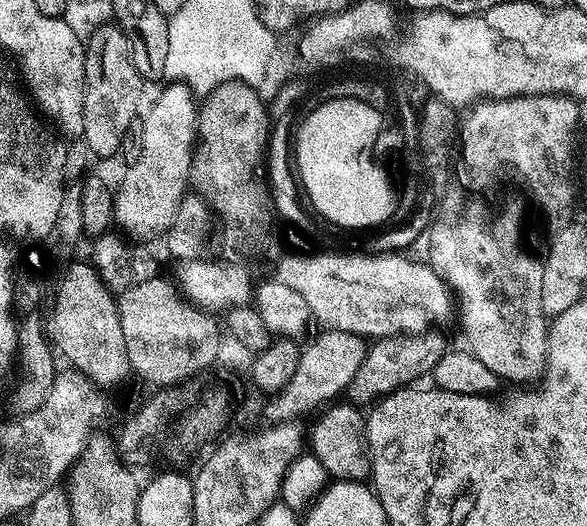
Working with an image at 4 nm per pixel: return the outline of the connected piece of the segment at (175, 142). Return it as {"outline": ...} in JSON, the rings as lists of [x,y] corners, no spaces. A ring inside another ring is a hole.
{"outline":[[[170,81],[168,85],[169,87],[150,104],[149,111],[145,114],[145,122],[140,123],[143,153],[133,166],[124,171],[125,179],[122,180],[121,187],[116,187],[115,190],[116,223],[119,226],[121,224],[127,230],[125,232],[137,240],[168,232],[175,220],[175,212],[179,212],[179,204],[191,186],[195,147],[199,142],[199,102],[185,83]]]}

